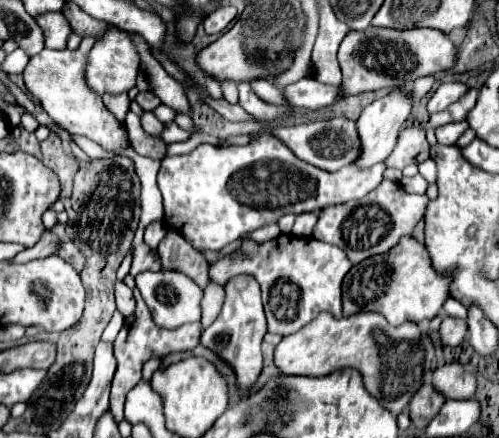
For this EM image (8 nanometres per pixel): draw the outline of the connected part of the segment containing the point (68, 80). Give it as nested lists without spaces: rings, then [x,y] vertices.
[[[82,39],[78,49],[74,51],[50,51],[42,49],[36,57],[30,59],[28,67],[24,69],[24,85],[30,95],[40,99],[42,109],[54,119],[56,125],[62,125],[64,131],[70,135],[84,135],[108,151],[122,151],[128,147],[128,131],[118,119],[104,107],[102,97],[98,97],[92,89],[84,89],[84,55],[92,47],[94,41]]]

